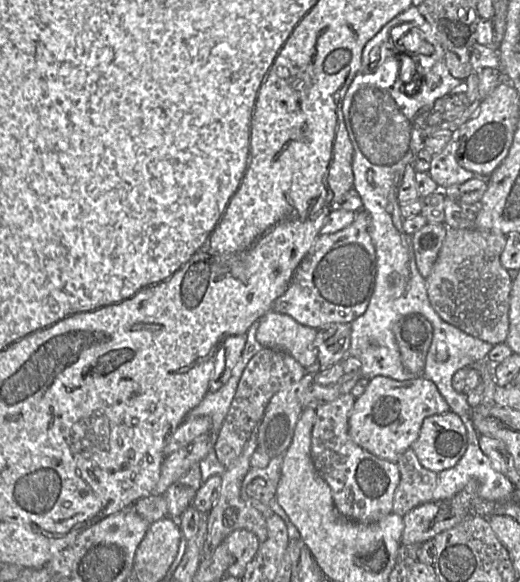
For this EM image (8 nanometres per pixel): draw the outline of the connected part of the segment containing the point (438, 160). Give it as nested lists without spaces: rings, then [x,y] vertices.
[[[453,138],[442,151],[432,157],[427,173],[436,182],[439,189],[462,184],[475,177],[472,171],[466,170],[459,165],[457,150],[458,141]]]

